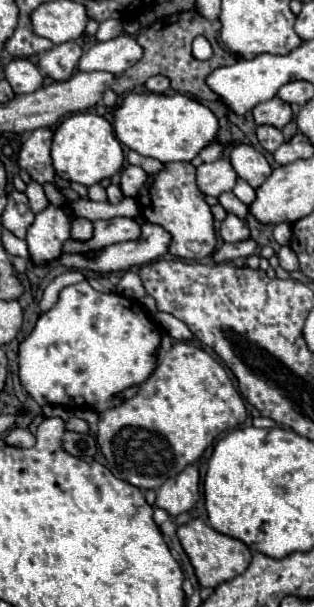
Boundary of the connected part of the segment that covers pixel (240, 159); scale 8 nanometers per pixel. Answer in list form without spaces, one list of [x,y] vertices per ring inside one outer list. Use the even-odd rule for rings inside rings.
[[[238,143],[230,151],[230,163],[240,179],[248,181],[254,189],[264,183],[264,179],[270,175],[270,165],[264,159],[260,151],[256,151],[252,145]]]

